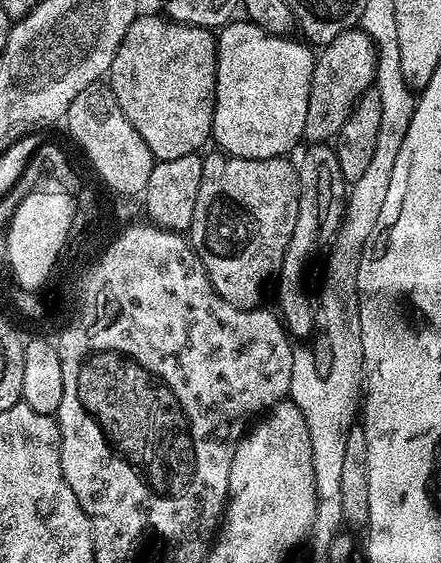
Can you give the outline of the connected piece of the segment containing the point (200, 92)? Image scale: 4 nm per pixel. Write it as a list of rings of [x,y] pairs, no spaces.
[[[137,16],[130,31],[122,39],[114,55],[114,63],[108,68],[107,85],[112,89],[122,115],[130,119],[134,131],[142,135],[146,147],[150,147],[156,161],[179,159],[181,155],[200,153],[204,144],[209,144],[214,119],[216,102],[216,39],[217,34],[211,29],[179,25],[165,16]]]

